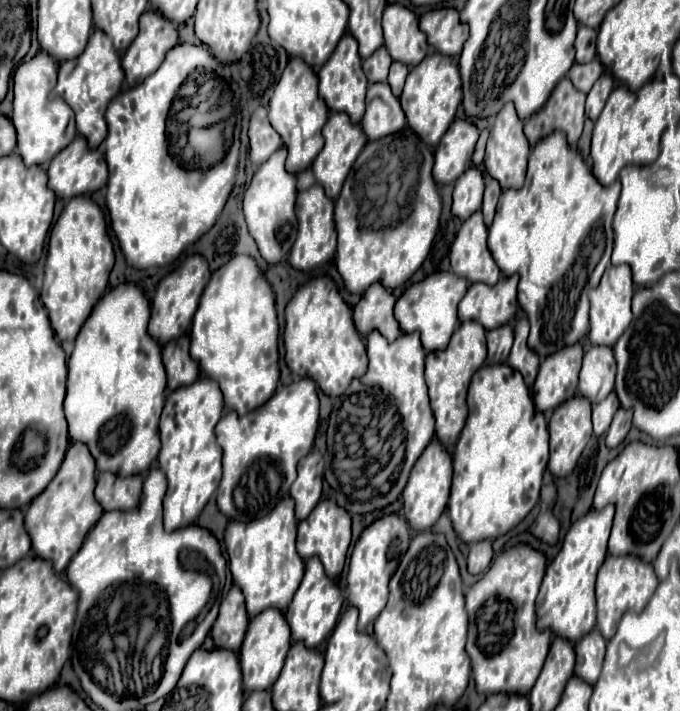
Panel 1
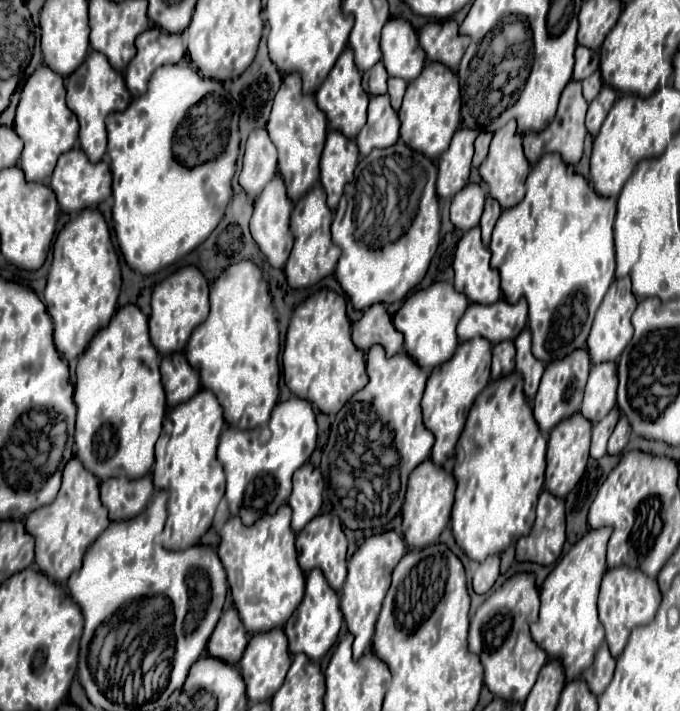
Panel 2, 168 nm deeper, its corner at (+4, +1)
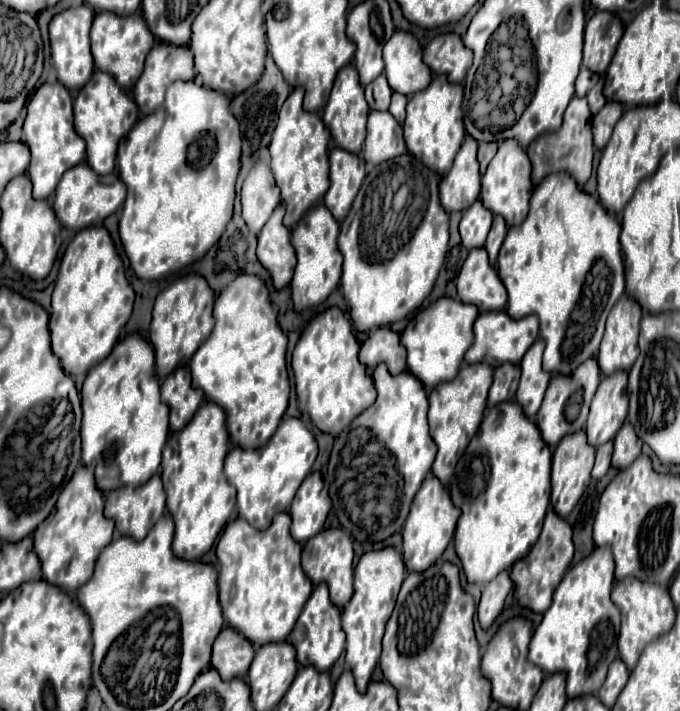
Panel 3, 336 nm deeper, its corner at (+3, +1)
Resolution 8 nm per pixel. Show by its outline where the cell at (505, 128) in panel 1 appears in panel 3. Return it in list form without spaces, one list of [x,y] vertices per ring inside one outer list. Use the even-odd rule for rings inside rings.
[[[516,139],[504,141],[498,147],[496,157],[490,161],[488,171],[482,177],[482,203],[486,209],[490,209],[494,215],[502,215],[506,219],[508,227],[520,225],[526,218],[529,207],[530,197],[532,197],[534,185],[530,181],[530,161],[528,155],[522,151]]]

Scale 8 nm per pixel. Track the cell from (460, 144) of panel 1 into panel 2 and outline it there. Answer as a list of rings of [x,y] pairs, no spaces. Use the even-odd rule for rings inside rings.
[[[461,127],[445,153],[439,157],[439,171],[437,171],[437,195],[439,197],[453,197],[461,191],[469,181],[469,167],[473,157],[473,141],[477,131],[469,127]]]

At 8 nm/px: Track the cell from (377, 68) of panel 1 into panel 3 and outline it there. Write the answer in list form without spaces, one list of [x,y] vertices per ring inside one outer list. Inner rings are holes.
[[[384,75],[366,87],[368,105],[376,111],[386,111],[390,107],[390,97],[392,97],[392,91],[390,91],[390,85]]]

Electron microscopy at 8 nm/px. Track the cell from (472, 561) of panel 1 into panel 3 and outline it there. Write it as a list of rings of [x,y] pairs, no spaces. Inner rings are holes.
[[[500,573],[494,581],[486,583],[480,605],[478,605],[478,619],[480,619],[480,627],[484,631],[488,631],[494,621],[498,619],[498,615],[504,609],[504,601],[508,597],[508,593],[512,591],[512,579],[510,573]]]

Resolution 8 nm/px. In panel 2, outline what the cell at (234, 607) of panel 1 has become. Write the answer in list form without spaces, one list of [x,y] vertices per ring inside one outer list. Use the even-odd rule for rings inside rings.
[[[229,607],[223,611],[209,643],[207,651],[211,657],[221,657],[221,661],[229,661],[235,665],[241,659],[241,653],[247,645],[247,631],[239,619],[239,613],[235,607]]]

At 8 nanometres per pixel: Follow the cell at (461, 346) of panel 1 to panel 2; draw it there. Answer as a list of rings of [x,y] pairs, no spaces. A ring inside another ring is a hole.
[[[473,337],[461,341],[455,349],[455,355],[429,373],[421,407],[425,427],[435,435],[435,445],[431,451],[433,463],[443,465],[449,457],[453,457],[455,443],[465,423],[465,413],[469,411],[469,405],[473,405],[481,389],[485,389],[485,385],[489,383],[489,367],[491,367],[491,343],[485,341],[485,337]]]

